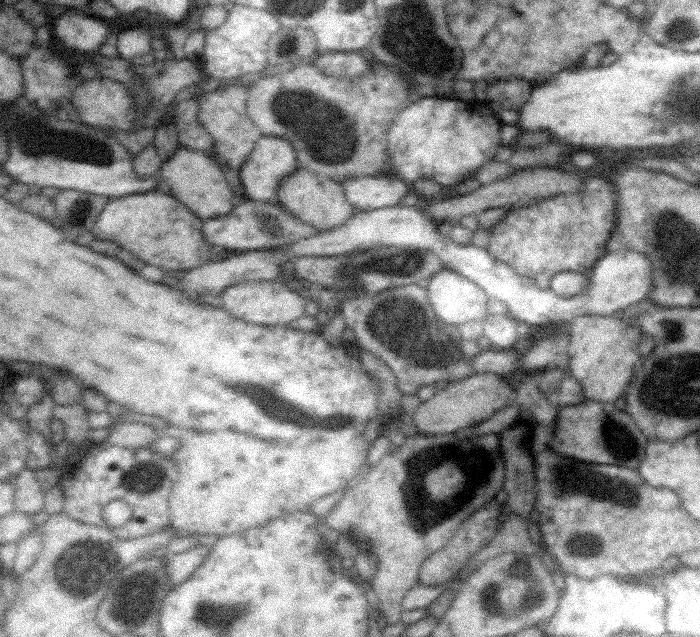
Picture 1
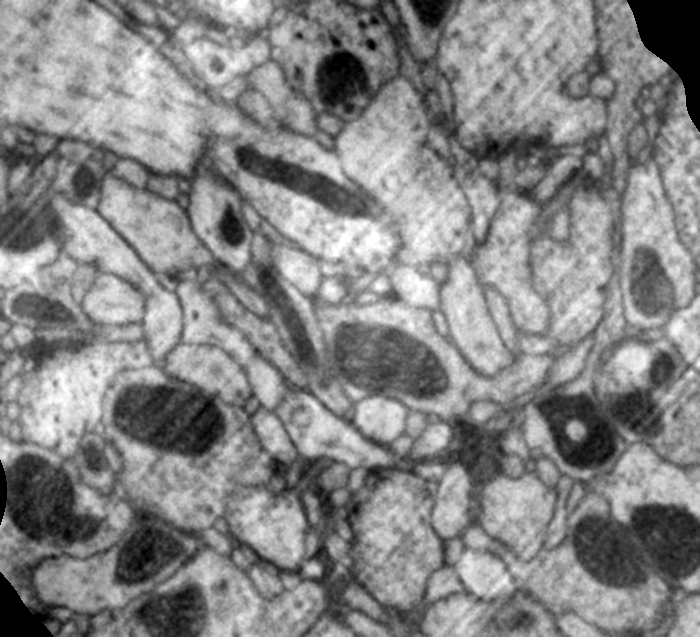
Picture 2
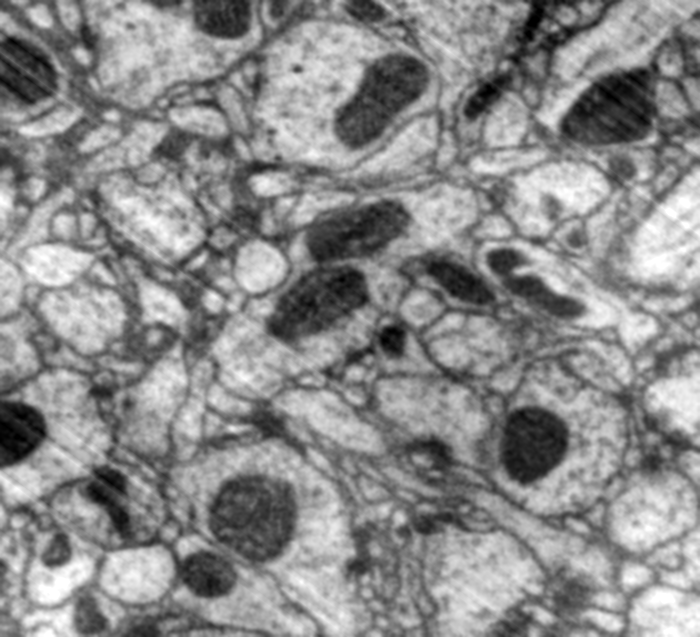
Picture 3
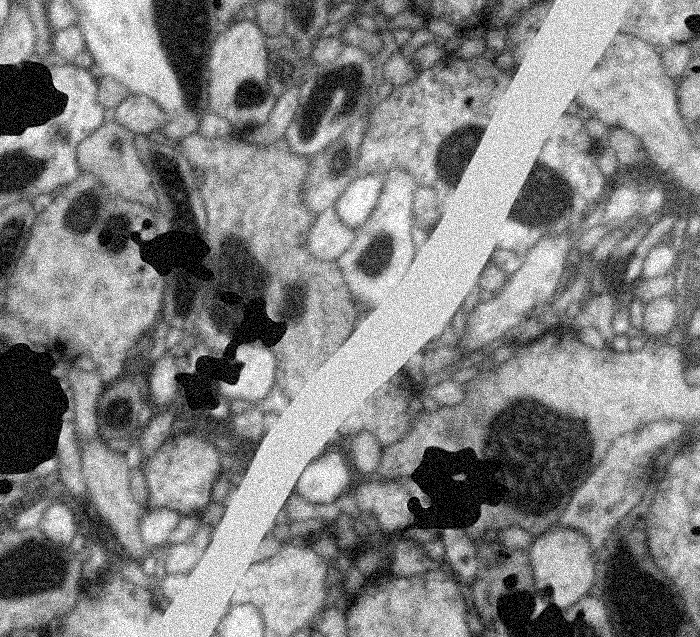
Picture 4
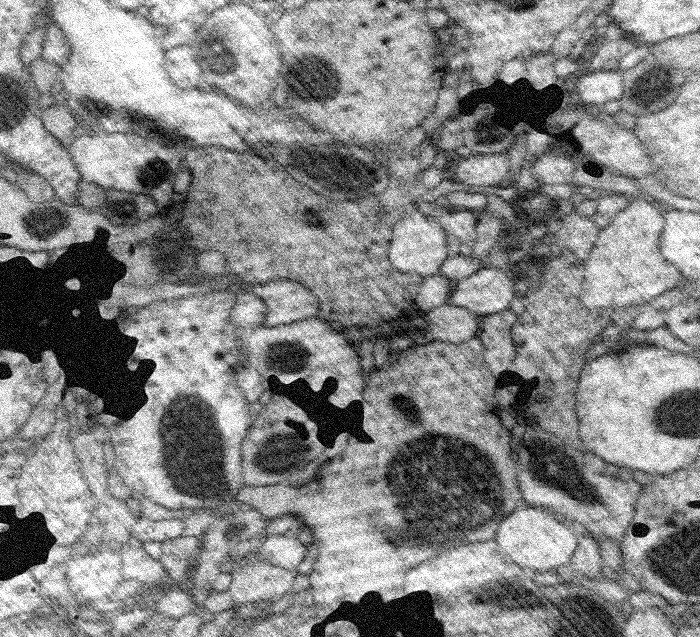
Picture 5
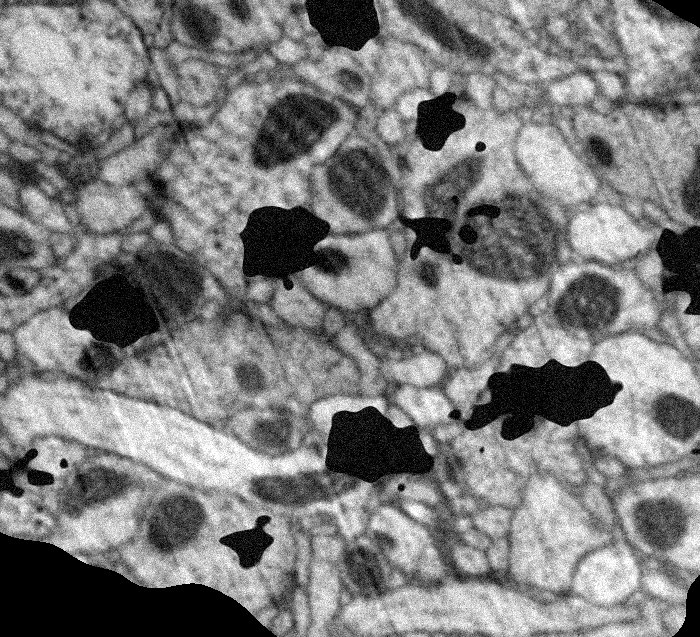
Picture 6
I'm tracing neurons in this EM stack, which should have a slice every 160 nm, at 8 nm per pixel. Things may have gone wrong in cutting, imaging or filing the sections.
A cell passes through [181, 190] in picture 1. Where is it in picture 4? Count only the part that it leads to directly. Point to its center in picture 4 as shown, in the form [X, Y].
[137, 112]

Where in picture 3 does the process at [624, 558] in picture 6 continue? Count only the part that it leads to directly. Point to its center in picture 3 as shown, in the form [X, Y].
[52, 264]

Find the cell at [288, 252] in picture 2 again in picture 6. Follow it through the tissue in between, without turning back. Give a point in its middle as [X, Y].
[292, 301]

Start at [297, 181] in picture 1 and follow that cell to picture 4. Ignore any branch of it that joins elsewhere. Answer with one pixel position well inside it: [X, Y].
[108, 151]

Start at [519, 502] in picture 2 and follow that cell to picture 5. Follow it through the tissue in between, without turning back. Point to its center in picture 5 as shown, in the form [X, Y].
[625, 268]

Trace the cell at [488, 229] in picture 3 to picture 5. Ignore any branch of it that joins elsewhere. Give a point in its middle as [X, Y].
[1, 208]

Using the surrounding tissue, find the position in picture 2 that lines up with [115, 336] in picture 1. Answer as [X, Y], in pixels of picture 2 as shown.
[217, 125]

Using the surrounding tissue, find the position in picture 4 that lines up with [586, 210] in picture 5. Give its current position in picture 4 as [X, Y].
[177, 518]

